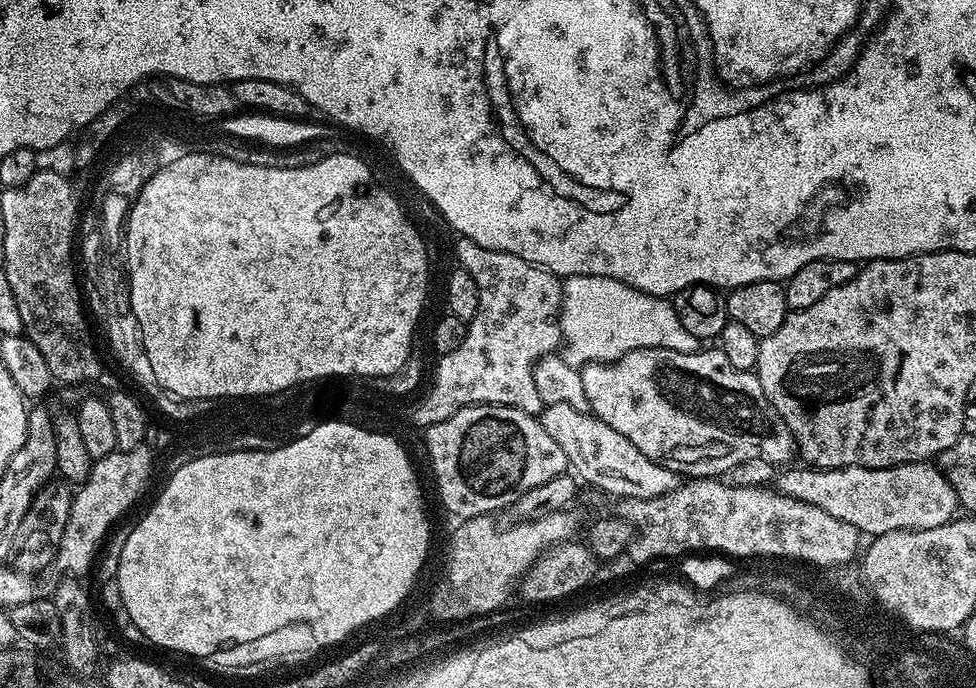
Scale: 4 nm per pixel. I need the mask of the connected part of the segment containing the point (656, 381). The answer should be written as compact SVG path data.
M712 346L705 348L708 348L705 352L703 350L678 352L676 350L666 350L665 348L643 348L642 350L634 350L622 358L612 361L611 364L583 365L580 368L580 377L582 378L582 386L586 389L588 412L602 422L606 422L606 426L612 427L613 430L618 430L618 434L630 438L630 442L634 442L634 446L638 446L638 450L642 450L642 454L646 454L646 458L658 460L660 463L668 465L673 472L679 474L681 477L720 478L725 474L731 473L732 468L738 466L738 462L750 462L750 458L759 457L759 454L756 452L756 450L760 450L758 438L766 438L766 436L774 436L776 434L772 422L774 422L774 417L777 414L766 414L764 408L773 408L773 406L772 402L766 398L764 392L758 392L756 396L748 396L750 392L748 390L742 390L742 388L740 390L728 390L726 388L726 372L732 372L734 366L730 366L730 362L726 359L724 352Z

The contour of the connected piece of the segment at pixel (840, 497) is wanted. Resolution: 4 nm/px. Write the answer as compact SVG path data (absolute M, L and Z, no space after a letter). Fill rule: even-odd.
M935 463L900 464L897 468L817 468L788 466L777 475L775 491L782 496L798 498L850 522L862 534L878 537L894 530L926 530L948 524L958 512L954 486Z

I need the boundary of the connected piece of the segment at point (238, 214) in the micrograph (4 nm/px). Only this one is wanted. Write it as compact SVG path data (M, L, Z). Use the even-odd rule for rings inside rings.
M342 152L331 159L327 155L312 165L297 166L294 169L279 169L273 166L246 165L242 162L232 161L230 158L206 155L189 156L188 159L180 160L180 163L170 162L169 165L159 169L140 188L126 215L126 231L123 233L124 252L128 255L126 262L127 297L131 301L132 314L137 319L139 328L139 340L143 344L144 354L149 359L150 365L156 369L160 380L165 381L172 392L184 393L185 396L210 396L220 393L253 393L253 391L267 391L267 389L283 388L284 385L304 377L317 376L329 372L354 372L358 377L366 372L370 378L383 378L402 370L401 360L404 360L408 350L409 335L412 333L412 323L416 319L416 313L420 307L421 297L424 293L424 252L421 252L419 234L408 224L404 223L400 212L397 212L396 204L385 196L384 192L374 190L369 185L368 172L360 163L347 158Z

